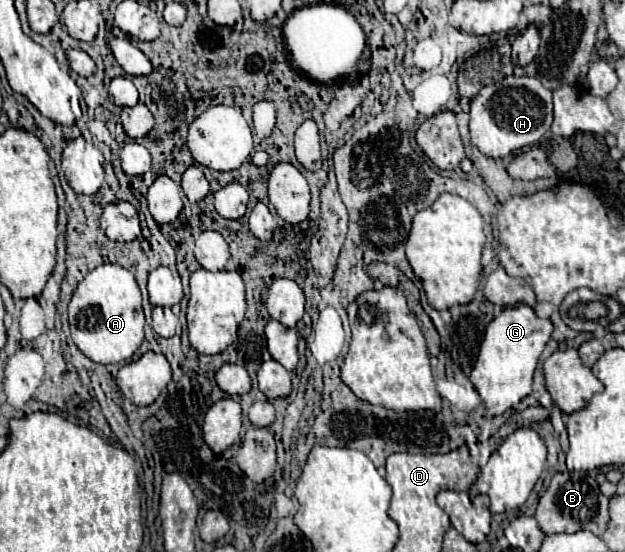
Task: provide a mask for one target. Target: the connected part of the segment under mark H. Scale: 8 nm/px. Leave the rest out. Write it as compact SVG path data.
M507 76L497 84L481 88L471 100L471 142L487 156L507 158L517 150L537 144L553 122L551 92L531 76Z

